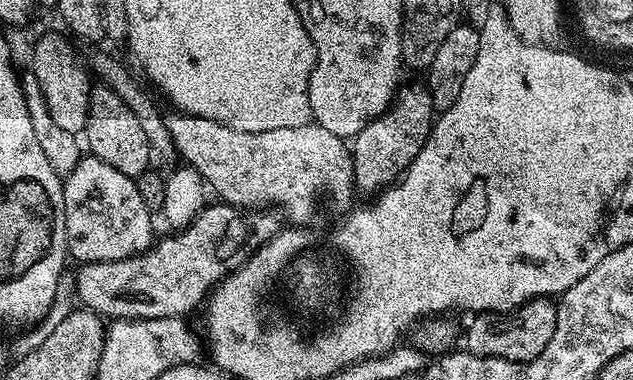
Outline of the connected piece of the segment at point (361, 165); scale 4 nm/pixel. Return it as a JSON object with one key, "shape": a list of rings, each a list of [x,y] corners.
{"shape":[[[423,83],[408,84],[396,93],[391,106],[378,118],[374,118],[358,134],[351,137],[352,182],[357,193],[365,192],[372,198],[391,188],[404,171],[418,158],[422,146],[428,141],[434,123],[434,109],[427,87]]]}

